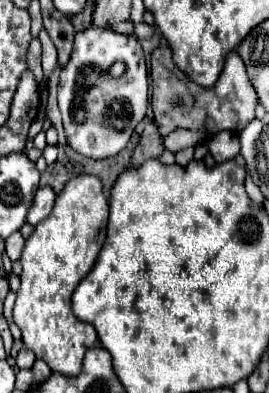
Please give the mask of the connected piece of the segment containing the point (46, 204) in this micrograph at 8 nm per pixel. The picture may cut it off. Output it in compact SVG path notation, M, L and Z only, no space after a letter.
M41 187L41 189L37 191L37 195L35 195L35 201L33 201L29 213L27 213L27 223L33 225L33 227L35 227L37 223L41 223L41 221L51 213L53 203L55 203L55 193L53 193L53 189L51 189L51 187Z

